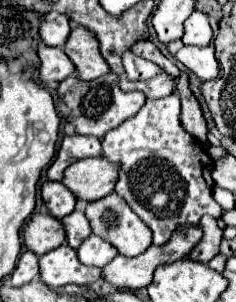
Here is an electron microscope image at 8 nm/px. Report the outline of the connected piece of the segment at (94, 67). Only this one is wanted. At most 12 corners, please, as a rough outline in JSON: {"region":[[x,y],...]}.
{"region":[[83,26],[69,36],[67,56],[81,80],[109,72],[95,36]]}

